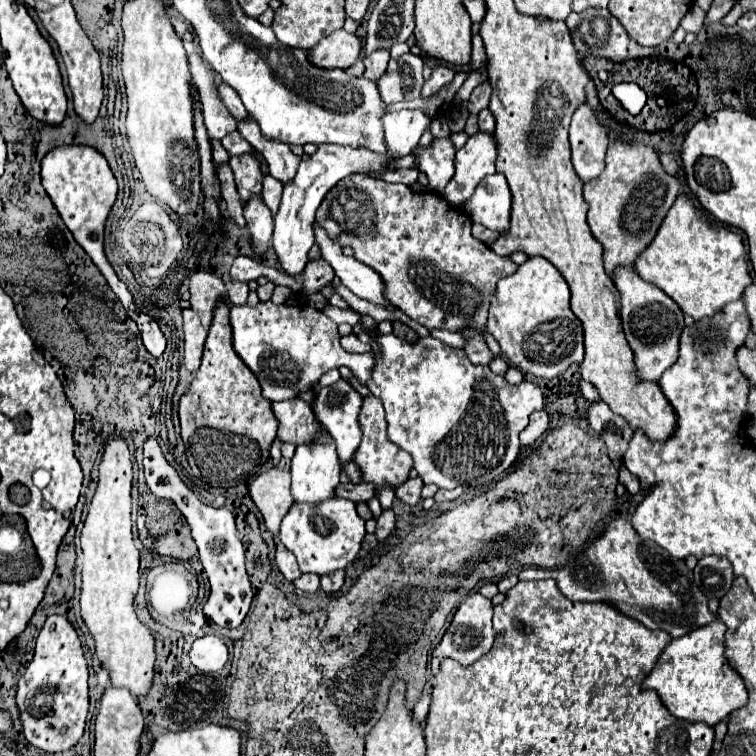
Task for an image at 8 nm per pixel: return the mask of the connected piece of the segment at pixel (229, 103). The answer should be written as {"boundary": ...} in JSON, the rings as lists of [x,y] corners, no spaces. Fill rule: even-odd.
{"boundary":[[[219,84],[219,94],[221,94],[221,100],[223,104],[229,108],[229,112],[233,114],[235,120],[247,120],[249,114],[245,112],[245,106],[241,104],[241,98],[237,96],[237,92],[233,92],[233,88],[229,88],[227,84]]]}

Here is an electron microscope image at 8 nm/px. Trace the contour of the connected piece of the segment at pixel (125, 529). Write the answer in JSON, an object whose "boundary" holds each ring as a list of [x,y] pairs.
{"boundary":[[[113,436],[105,442],[97,490],[81,530],[81,616],[95,638],[97,656],[107,668],[113,686],[129,688],[135,698],[143,698],[153,680],[155,640],[133,610],[133,600],[139,590],[139,550],[131,534],[131,482],[133,472],[127,442],[123,436]]]}

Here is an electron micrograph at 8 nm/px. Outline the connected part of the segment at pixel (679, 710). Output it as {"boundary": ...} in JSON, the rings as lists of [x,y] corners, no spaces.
{"boundary":[[[713,620],[713,624],[707,624],[705,628],[695,628],[693,632],[681,638],[673,638],[669,646],[665,646],[655,668],[649,672],[647,680],[641,686],[643,690],[655,690],[665,708],[675,718],[687,722],[703,722],[707,726],[715,726],[717,722],[725,720],[733,710],[741,708],[747,702],[747,688],[741,676],[729,666],[729,660],[725,658],[725,624],[721,620]]]}

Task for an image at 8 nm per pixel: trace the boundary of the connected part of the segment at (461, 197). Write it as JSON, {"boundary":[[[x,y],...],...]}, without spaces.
{"boundary":[[[479,130],[477,134],[469,136],[465,146],[457,150],[455,176],[441,192],[441,196],[457,208],[463,206],[465,200],[471,198],[479,180],[495,172],[495,158],[497,158],[497,140],[493,134]]]}

